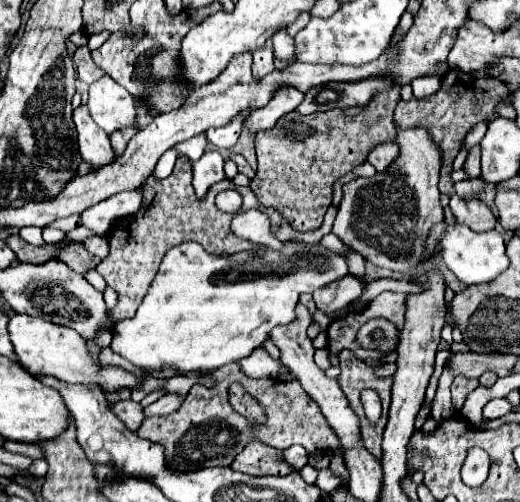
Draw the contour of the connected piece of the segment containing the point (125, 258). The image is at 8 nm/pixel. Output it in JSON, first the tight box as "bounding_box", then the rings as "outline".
{"bounding_box":[97,155,263,323],"outline":[[[179,155],[177,163],[175,163],[175,171],[169,177],[157,179],[157,177],[149,175],[149,179],[145,179],[145,183],[141,183],[141,187],[137,187],[137,191],[141,191],[141,195],[143,195],[139,211],[117,219],[113,223],[113,227],[109,229],[109,233],[105,235],[109,239],[109,255],[97,265],[97,273],[103,275],[107,285],[111,289],[115,289],[117,297],[119,297],[117,305],[113,309],[109,309],[111,321],[117,323],[117,319],[135,315],[141,299],[145,297],[149,285],[153,283],[153,279],[157,275],[157,267],[161,265],[161,259],[175,245],[181,245],[185,241],[197,241],[205,247],[205,251],[209,251],[209,255],[233,255],[239,251],[253,251],[253,249],[261,251],[263,249],[263,245],[259,245],[259,243],[239,239],[231,231],[233,213],[223,213],[215,205],[217,193],[225,191],[225,189],[237,189],[243,195],[241,211],[263,210],[249,187],[237,187],[233,181],[223,179],[207,191],[205,199],[197,199],[191,179],[193,179],[191,161],[185,155]]]}

